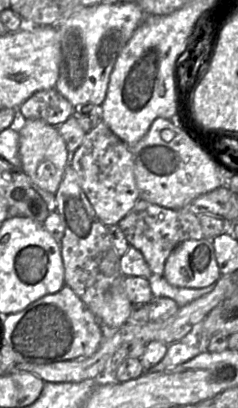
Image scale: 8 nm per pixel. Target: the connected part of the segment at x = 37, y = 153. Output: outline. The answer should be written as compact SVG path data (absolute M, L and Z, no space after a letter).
M27 119L24 127L18 133L21 170L27 174L38 187L55 194L70 160L70 153L57 127L41 119Z

